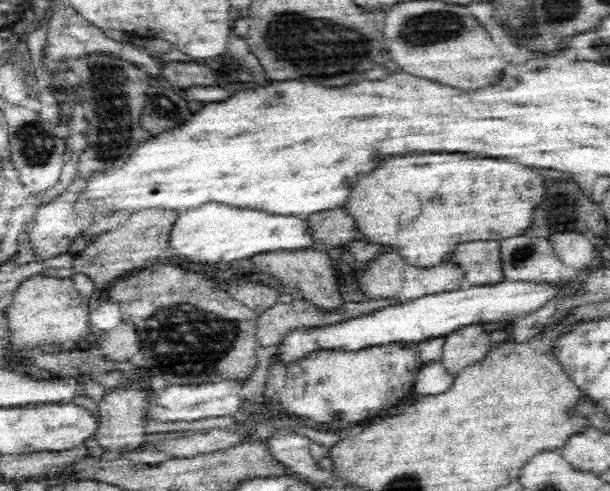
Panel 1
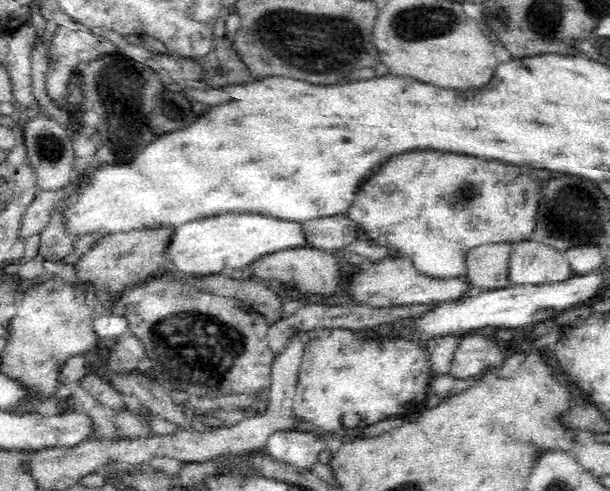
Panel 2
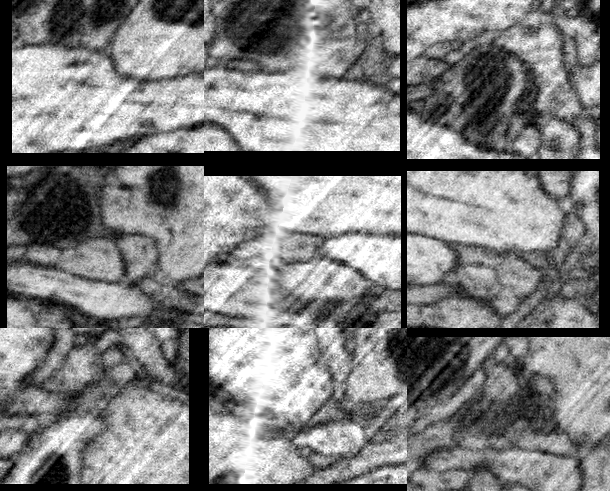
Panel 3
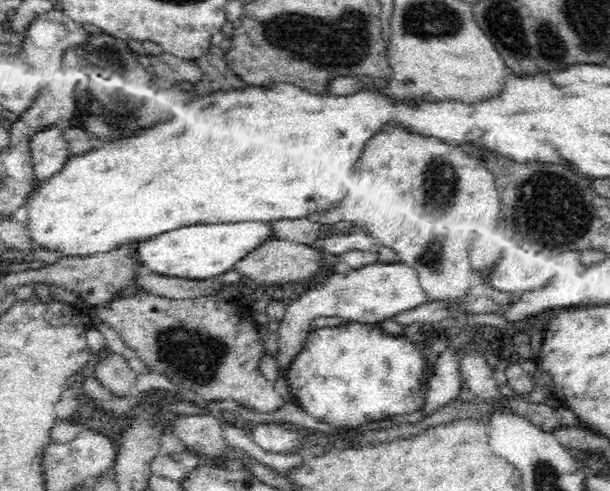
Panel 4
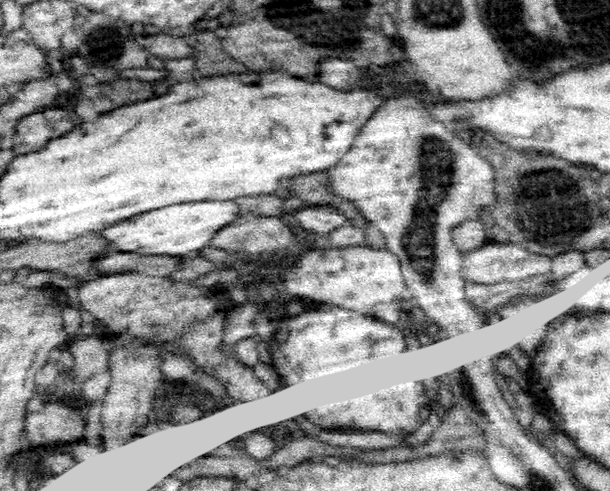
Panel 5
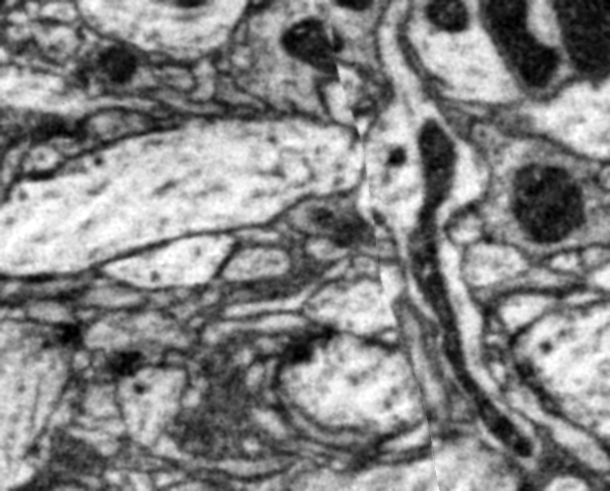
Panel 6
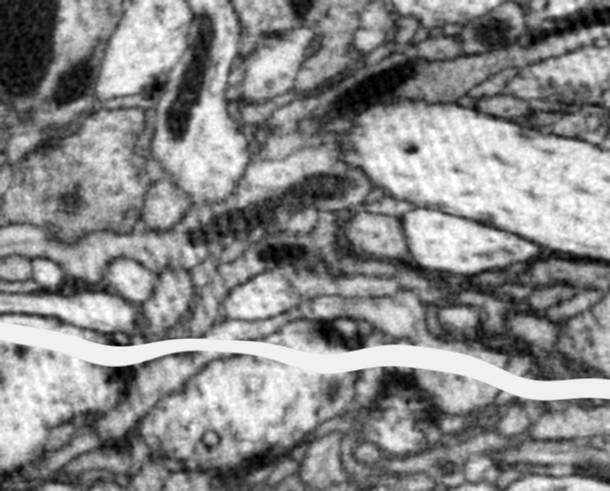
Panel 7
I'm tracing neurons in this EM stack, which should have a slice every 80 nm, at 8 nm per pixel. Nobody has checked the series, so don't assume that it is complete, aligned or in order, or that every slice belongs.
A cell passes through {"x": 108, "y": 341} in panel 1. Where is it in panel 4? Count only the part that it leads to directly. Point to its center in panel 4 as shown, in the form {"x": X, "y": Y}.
{"x": 114, "y": 371}

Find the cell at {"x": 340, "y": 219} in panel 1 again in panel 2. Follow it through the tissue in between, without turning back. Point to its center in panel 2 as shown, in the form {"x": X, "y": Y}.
{"x": 331, "y": 234}

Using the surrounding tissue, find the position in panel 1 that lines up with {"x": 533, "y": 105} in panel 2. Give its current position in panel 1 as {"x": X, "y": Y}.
{"x": 544, "y": 108}

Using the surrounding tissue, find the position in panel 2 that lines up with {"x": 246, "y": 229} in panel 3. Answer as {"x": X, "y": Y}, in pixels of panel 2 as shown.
{"x": 369, "y": 226}

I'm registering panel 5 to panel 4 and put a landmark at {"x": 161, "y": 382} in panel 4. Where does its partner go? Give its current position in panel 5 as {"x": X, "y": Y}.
{"x": 142, "y": 358}

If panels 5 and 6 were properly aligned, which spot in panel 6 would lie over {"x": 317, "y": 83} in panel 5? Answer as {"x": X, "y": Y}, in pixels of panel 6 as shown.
{"x": 330, "y": 112}

